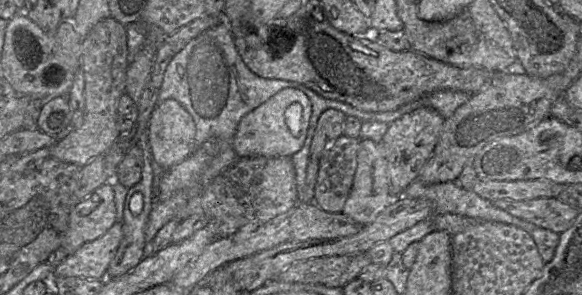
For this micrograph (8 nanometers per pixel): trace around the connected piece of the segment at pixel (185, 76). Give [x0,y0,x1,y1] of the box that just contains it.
[158,18,470,203]

